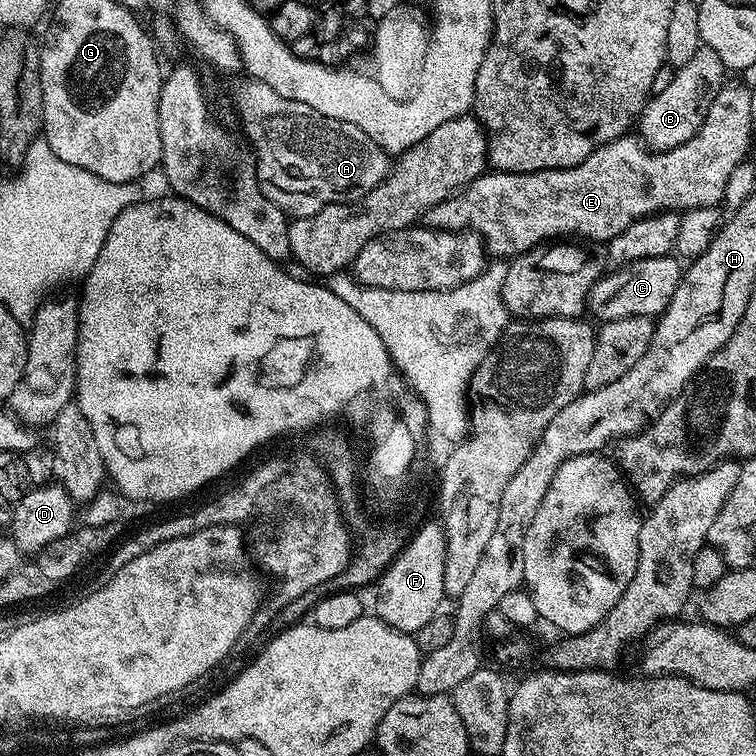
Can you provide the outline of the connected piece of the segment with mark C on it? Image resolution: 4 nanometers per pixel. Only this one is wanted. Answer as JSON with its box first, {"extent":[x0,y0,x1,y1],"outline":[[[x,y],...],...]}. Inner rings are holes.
{"extent":[587,255,684,321],"outline":[[[675,255],[655,256],[635,260],[633,264],[617,267],[609,276],[601,275],[588,290],[587,311],[597,316],[597,321],[617,320],[623,316],[659,317],[666,310],[678,282],[684,277],[684,268]]]}

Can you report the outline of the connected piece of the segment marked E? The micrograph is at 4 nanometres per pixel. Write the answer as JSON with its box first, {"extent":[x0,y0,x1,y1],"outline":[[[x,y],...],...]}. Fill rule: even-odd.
{"extent":[422,83,754,258],"outline":[[[725,83],[724,87],[718,90],[718,98],[714,98],[714,102],[710,106],[710,110],[706,114],[706,118],[702,122],[702,126],[694,134],[694,138],[690,138],[686,142],[682,142],[682,146],[674,146],[666,149],[664,152],[654,152],[639,135],[625,134],[614,138],[610,142],[606,142],[602,146],[595,148],[587,158],[576,164],[573,168],[544,168],[541,172],[498,172],[495,170],[485,171],[484,175],[474,178],[474,182],[470,182],[466,187],[460,189],[450,198],[446,198],[442,202],[438,202],[438,206],[430,206],[430,210],[422,217],[423,223],[430,228],[450,228],[453,230],[467,230],[470,232],[479,232],[484,239],[484,247],[489,253],[492,252],[496,258],[511,258],[520,256],[524,252],[528,252],[532,248],[541,247],[548,242],[556,242],[561,238],[576,238],[580,236],[585,241],[601,240],[607,242],[614,239],[618,234],[622,234],[622,230],[626,230],[626,226],[630,226],[634,221],[641,220],[644,216],[655,216],[657,212],[665,210],[687,210],[689,208],[714,208],[717,207],[724,199],[724,191],[726,190],[726,182],[730,182],[730,174],[734,174],[737,165],[745,161],[744,154],[748,150],[748,142],[754,131],[754,125],[751,122],[751,94],[753,89],[744,84]]]}

